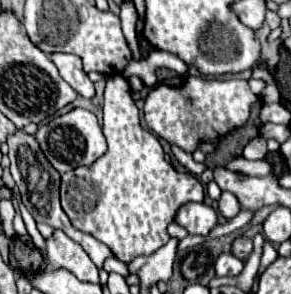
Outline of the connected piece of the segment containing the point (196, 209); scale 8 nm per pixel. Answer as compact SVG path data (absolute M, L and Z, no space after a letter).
M186 203L182 205L182 209L178 209L174 221L192 235L196 233L208 237L210 231L218 225L218 213L204 203Z

